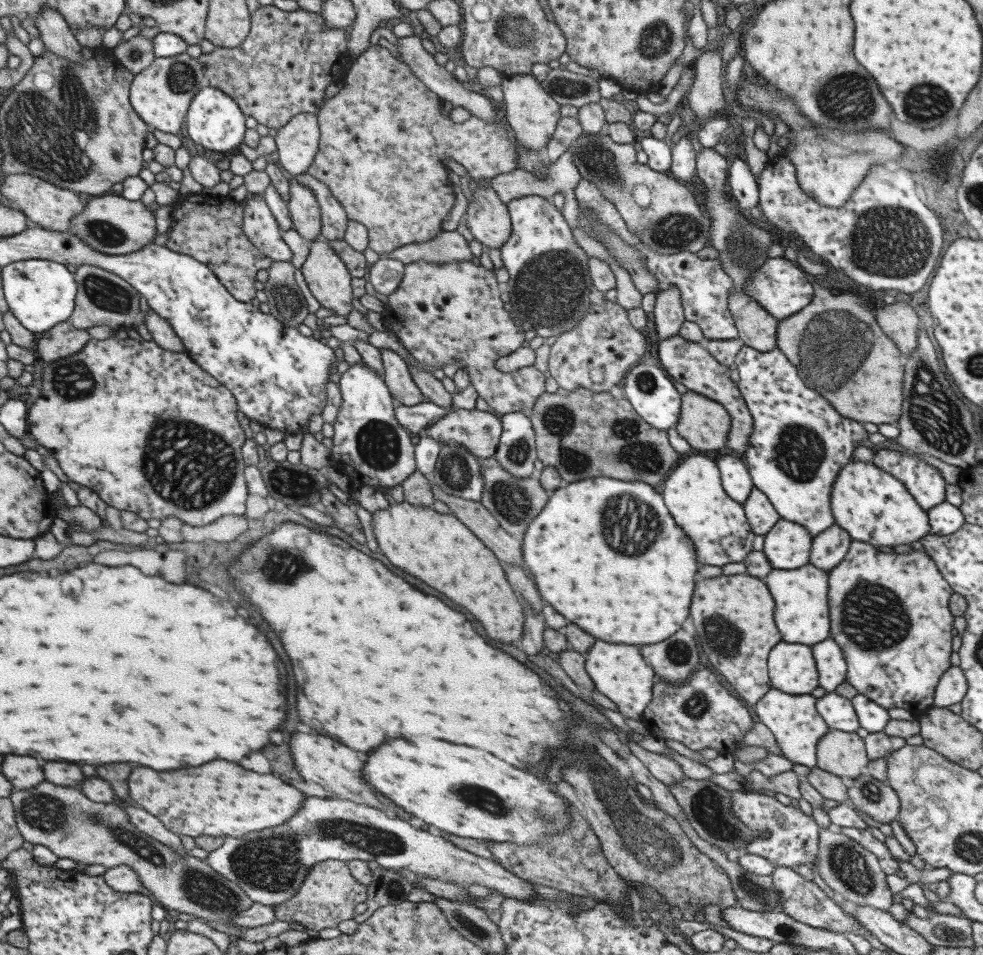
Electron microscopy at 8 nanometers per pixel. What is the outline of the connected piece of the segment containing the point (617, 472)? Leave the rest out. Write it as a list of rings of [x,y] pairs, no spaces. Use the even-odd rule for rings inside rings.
[[[558,388],[553,393],[544,392],[530,410],[526,412],[530,420],[536,448],[536,458],[544,466],[552,466],[557,470],[563,482],[593,478],[593,476],[613,476],[615,480],[641,480],[645,484],[657,484],[665,480],[665,474],[675,466],[677,452],[669,446],[667,433],[649,426],[623,396],[618,400],[608,391],[593,393],[584,388],[575,390]]]

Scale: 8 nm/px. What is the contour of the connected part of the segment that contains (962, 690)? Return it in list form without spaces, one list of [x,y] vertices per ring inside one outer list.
[[[950,666],[940,676],[933,693],[933,707],[947,707],[957,704],[966,693],[966,680],[959,666]]]

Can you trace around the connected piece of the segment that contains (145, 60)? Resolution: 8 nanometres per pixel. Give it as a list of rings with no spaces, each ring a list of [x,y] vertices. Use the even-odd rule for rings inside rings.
[[[137,33],[129,40],[118,43],[113,49],[112,57],[125,70],[135,75],[153,62],[155,54],[153,54],[153,48],[151,48],[151,40],[139,36],[139,33]]]

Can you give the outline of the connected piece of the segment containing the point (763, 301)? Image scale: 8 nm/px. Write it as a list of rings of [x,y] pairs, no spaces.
[[[782,257],[768,258],[758,266],[744,282],[744,291],[753,297],[778,322],[787,316],[792,316],[809,304],[815,290],[807,280],[805,271],[795,263]]]

